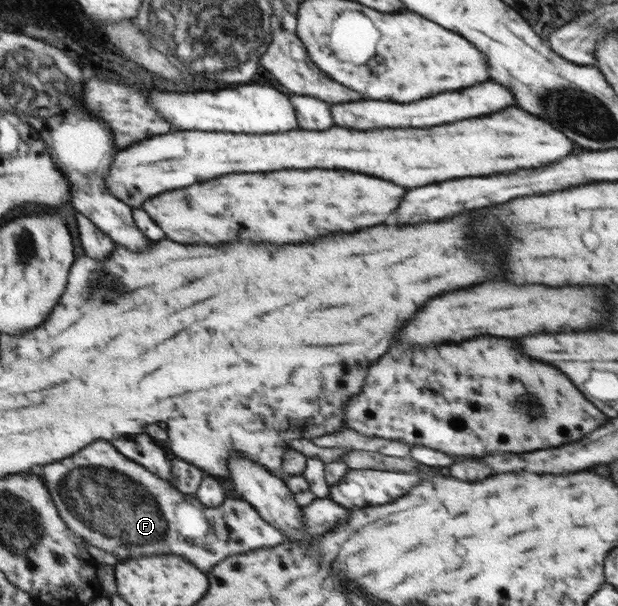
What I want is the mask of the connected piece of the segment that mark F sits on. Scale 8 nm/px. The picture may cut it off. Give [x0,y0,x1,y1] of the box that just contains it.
[32,441,289,573]

